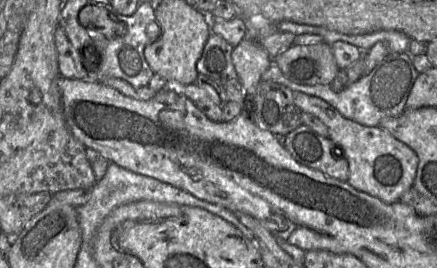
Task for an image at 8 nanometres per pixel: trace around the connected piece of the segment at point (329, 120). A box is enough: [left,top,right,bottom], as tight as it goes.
[293,92,418,203]

